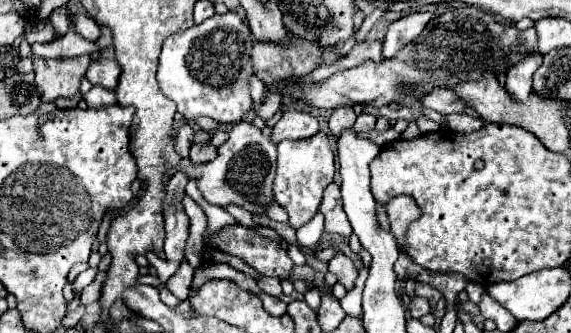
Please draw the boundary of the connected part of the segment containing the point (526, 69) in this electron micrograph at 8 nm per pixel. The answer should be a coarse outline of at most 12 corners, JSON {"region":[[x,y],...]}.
{"region":[[531,54],[507,70],[507,92],[525,102],[531,76],[541,66],[541,54]]}

